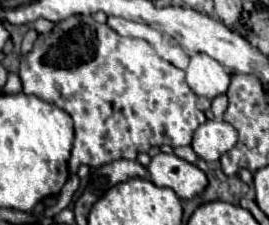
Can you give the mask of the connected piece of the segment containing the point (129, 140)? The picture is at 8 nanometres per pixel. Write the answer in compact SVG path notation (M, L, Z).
M70 16L54 24L52 32L40 34L34 48L22 58L18 74L26 94L52 102L72 116L76 130L72 156L68 162L72 174L76 174L81 165L96 168L118 158L128 158L134 152L148 152L152 146L188 146L194 130L198 128L194 92L182 78L164 78L184 76L184 72L162 60L146 40L124 38L110 30L110 26L98 24L92 16Z

